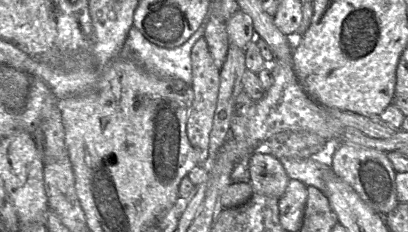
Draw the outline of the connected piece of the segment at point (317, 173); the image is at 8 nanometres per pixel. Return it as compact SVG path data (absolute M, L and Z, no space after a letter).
M331 149L319 158L279 158L288 177L313 186L325 194L324 170L332 166Z

